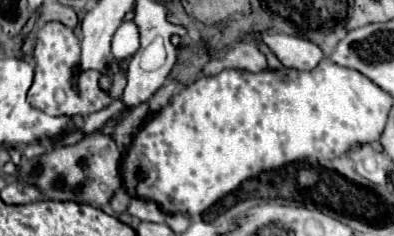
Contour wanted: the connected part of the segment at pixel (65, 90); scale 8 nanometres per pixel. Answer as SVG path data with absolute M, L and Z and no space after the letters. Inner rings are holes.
M49 22L45 24L39 32L37 32L37 44L35 44L35 60L37 60L37 68L35 68L35 84L31 86L31 92L27 94L27 100L51 114L51 116L59 116L59 114L67 114L67 116L87 116L95 110L101 110L103 106L107 106L111 102L109 94L103 92L97 86L99 80L99 72L91 70L91 72L81 72L79 80L73 88L71 84L71 74L73 74L73 66L79 62L79 40L73 34L73 30L65 28L59 22Z

